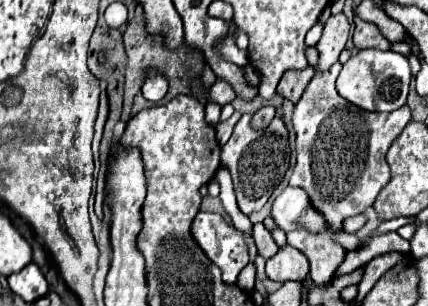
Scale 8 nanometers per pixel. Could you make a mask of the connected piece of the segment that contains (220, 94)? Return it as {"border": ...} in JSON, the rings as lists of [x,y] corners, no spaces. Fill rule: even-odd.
{"border":[[[217,79],[210,87],[209,96],[212,102],[221,106],[230,103],[236,98],[236,94],[231,85],[220,79]]]}

